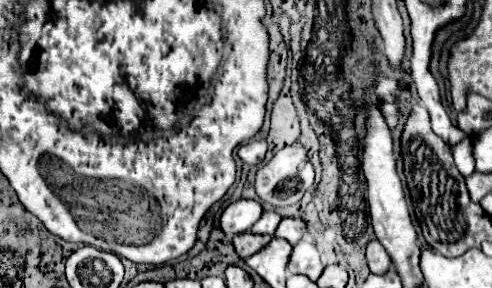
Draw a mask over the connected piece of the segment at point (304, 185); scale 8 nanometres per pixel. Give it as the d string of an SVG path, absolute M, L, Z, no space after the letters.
M294 143L288 145L284 149L280 149L266 165L262 165L256 173L256 193L262 201L274 205L274 207L286 207L286 205L294 205L302 199L304 191L310 189L314 183L314 167L308 159L308 151L304 145Z

